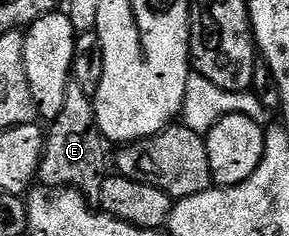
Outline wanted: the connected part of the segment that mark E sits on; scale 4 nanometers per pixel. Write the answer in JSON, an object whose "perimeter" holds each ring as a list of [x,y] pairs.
{"perimeter":[[[69,81],[62,112],[58,112],[58,116],[51,119],[49,126],[52,127],[47,127],[46,130],[39,181],[52,192],[67,188],[80,191],[89,200],[99,199],[102,184],[110,174],[110,154],[108,158],[107,150],[109,147],[96,123],[96,108],[93,99],[88,98],[86,92],[82,92],[82,88],[78,88],[76,82]]]}

